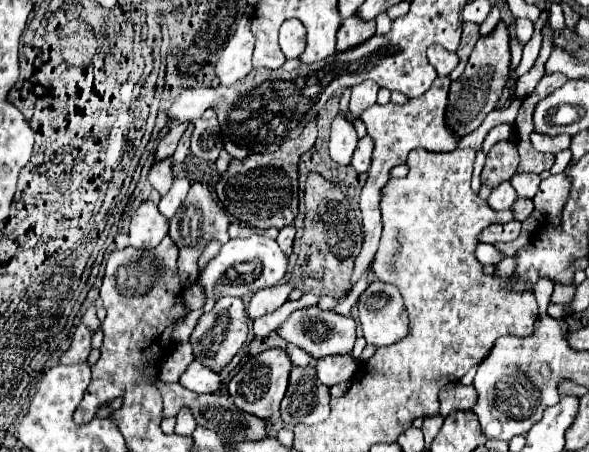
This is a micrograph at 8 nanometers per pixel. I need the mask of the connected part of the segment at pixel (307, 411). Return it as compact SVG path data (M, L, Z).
M293 367L289 389L281 403L281 417L287 427L323 423L329 415L329 399L329 389L319 383L315 367Z

